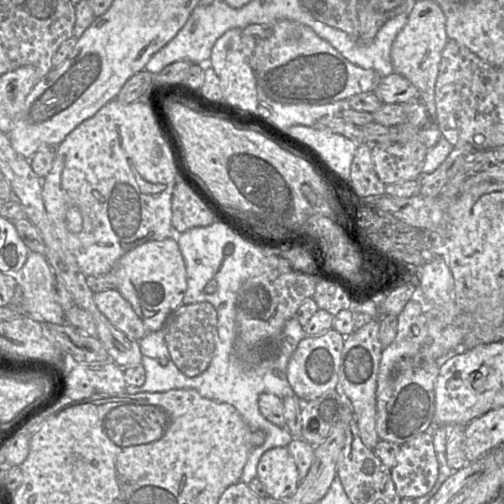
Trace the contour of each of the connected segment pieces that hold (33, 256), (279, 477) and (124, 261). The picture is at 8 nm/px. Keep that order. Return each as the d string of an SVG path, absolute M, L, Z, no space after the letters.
M30 251L24 266L14 277L22 289L21 308L25 315L40 323L67 324L58 302L56 277L44 256Z
M286 447L269 449L261 456L257 478L269 497L282 500L291 497L301 481L295 460Z
M175 236L135 247L123 255L110 272L116 277L116 290L130 303L148 333L162 330L167 317L183 304L187 273Z

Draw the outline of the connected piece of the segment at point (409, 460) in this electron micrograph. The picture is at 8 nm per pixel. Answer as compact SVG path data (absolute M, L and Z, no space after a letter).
M431 431L401 444L396 463L390 472L396 492L401 498L415 500L430 493L439 472Z

